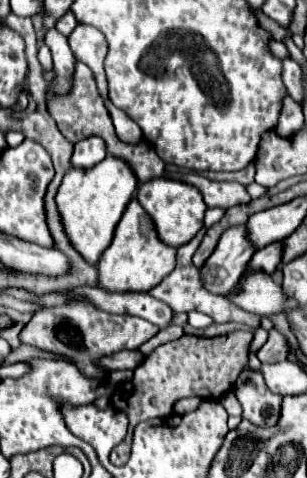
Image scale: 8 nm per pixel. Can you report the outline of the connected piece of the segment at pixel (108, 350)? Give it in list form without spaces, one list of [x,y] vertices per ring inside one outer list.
[[[67,299],[65,305],[59,307],[41,307],[27,327],[21,331],[21,341],[31,343],[39,349],[49,349],[53,353],[63,353],[75,359],[79,369],[85,373],[93,373],[93,377],[103,377],[103,371],[95,365],[95,361],[103,355],[111,355],[123,349],[139,349],[145,341],[149,341],[159,331],[157,325],[135,317],[135,315],[115,315],[97,309],[89,299]]]

